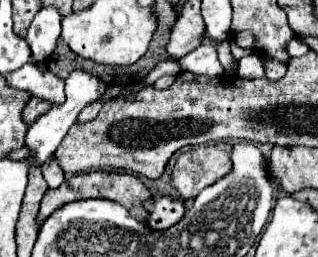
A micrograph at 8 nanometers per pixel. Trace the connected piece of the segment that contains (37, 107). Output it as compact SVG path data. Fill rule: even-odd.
M30 98L22 110L22 120L30 126L40 114L44 114L52 104L50 102L44 102L44 100L38 100L38 98Z

